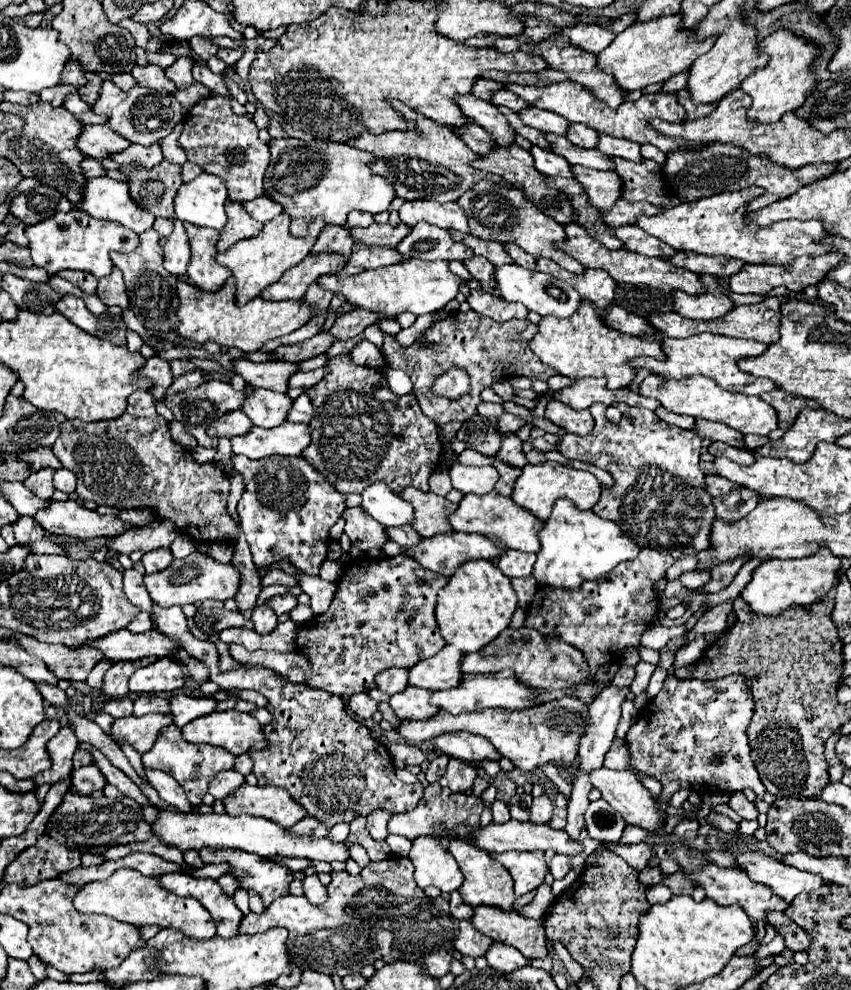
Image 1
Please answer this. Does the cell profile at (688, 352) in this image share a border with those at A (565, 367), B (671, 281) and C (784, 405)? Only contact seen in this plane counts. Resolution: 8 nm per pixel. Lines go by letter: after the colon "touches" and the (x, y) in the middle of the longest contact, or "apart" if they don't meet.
A: touches (650, 357)
B: apart
C: touches (768, 391)

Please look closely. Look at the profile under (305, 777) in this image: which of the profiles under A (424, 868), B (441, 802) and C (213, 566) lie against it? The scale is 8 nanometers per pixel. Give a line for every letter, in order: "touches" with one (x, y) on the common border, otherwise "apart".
A: apart
B: touches (414, 807)
C: touches (167, 606)

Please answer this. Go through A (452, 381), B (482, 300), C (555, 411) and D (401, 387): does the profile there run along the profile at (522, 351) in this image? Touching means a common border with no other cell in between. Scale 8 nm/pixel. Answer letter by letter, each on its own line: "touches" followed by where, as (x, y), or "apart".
A: touches (443, 374)
B: touches (496, 319)
C: apart
D: touches (405, 373)

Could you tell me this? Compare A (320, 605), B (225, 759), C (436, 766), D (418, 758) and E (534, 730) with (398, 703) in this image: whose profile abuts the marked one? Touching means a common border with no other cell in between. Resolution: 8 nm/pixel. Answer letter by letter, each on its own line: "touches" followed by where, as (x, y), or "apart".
A: apart
B: apart
C: apart
D: apart
E: touches (421, 718)

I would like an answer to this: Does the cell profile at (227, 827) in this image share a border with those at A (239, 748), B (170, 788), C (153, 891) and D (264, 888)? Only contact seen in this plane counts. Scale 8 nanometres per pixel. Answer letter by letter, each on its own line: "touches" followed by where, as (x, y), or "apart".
A: apart
B: touches (185, 813)
C: apart
D: touches (237, 849)

